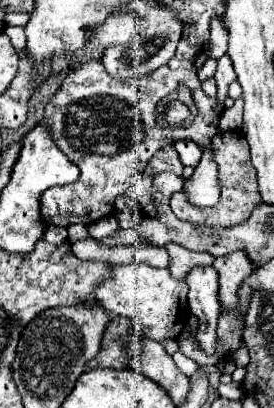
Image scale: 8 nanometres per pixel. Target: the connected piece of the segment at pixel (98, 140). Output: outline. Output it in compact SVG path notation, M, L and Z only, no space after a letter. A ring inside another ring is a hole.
M91 61L87 65L81 65L79 69L71 71L61 89L57 91L57 95L47 103L45 107L45 115L41 119L41 123L45 127L51 127L51 137L55 141L55 145L67 155L67 159L71 159L79 171L81 177L79 181L75 181L73 185L61 185L61 187L51 187L41 195L41 217L45 219L47 225L55 225L55 227L69 227L73 223L81 223L81 225L91 225L103 217L109 217L113 213L113 203L119 195L125 195L129 191L129 187L135 183L135 179L145 171L147 161L163 147L163 145L173 145L179 139L191 139L195 141L203 151L211 149L211 139L219 133L219 125L217 119L221 117L219 109L217 109L217 101L215 97L207 97L201 89L201 81L197 77L195 71L191 73L183 73L187 69L169 69L167 65L161 65L159 69L151 71L147 77L137 77L131 81L115 81L113 77L107 75L107 71L103 69L103 65L99 61ZM179 85L187 85L193 95L195 95L195 103L199 107L199 115L195 117L191 127L179 127L179 129L161 129L155 123L155 109L159 99L163 99L165 95L169 95L175 87ZM107 101L115 101L115 105L111 105L111 109L107 111Z

